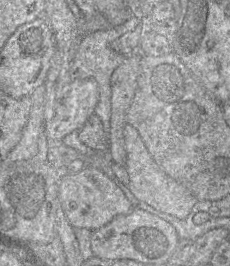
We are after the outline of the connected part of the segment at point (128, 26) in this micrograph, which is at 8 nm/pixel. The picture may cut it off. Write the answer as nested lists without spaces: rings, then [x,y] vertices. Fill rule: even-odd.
[[[132,16],[119,26],[82,35],[74,59],[70,65],[70,81],[75,79],[93,79],[96,81],[99,89],[99,101],[94,109],[94,113],[100,118],[106,135],[109,134],[110,130],[111,76],[114,70],[121,65],[127,57],[127,55],[114,51],[111,44],[125,33],[134,30],[141,22],[148,23],[148,21],[141,21]]]

